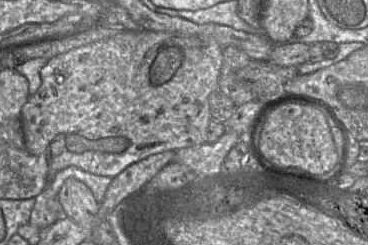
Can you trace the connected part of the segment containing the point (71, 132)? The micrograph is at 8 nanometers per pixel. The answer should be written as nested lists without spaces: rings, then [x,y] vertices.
[[[145,29],[121,32],[115,36],[74,48],[49,59],[41,69],[41,85],[39,89],[29,96],[21,109],[21,126],[25,146],[29,153],[38,157],[40,165],[46,164],[46,186],[51,185],[55,175],[68,166],[76,166],[97,175],[115,177],[127,166],[152,154],[206,143],[208,126],[211,120],[208,97],[213,90],[218,88],[222,63],[223,48],[212,36],[205,34],[173,34]]]

